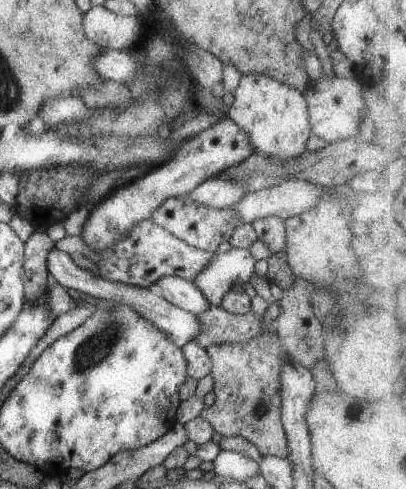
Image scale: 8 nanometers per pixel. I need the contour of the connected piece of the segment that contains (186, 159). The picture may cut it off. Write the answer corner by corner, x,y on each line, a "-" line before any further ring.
228,117
219,120
214,126
206,128
204,132
196,134
185,142
172,160
154,170
149,170
146,176
140,179
120,185
111,195
91,208
80,235
81,239
95,250
108,250
122,236
128,234
128,230
132,228
130,224
136,224
138,220
149,220
154,208
164,200
192,192
202,182
212,179
216,174
226,172
230,166
236,166
253,155
254,150
250,148
250,140
244,132
240,132
238,124
234,124
234,120

